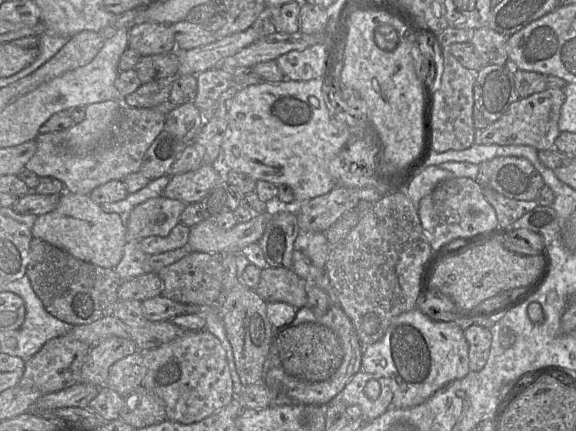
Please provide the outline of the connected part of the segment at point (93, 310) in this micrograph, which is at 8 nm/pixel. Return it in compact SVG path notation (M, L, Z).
M35 237L30 241L26 276L45 310L55 318L74 326L90 324L111 316L118 302L117 293L122 283L114 269L82 261Z

